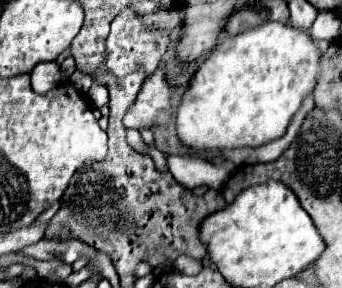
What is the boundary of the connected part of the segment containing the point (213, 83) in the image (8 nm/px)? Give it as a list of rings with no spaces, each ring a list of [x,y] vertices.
[[[264,23],[242,35],[228,37],[208,55],[198,67],[188,91],[182,97],[176,117],[178,137],[184,145],[194,149],[238,149],[238,147],[260,147],[282,137],[302,107],[304,99],[314,91],[320,73],[320,49],[308,31],[284,23]]]

